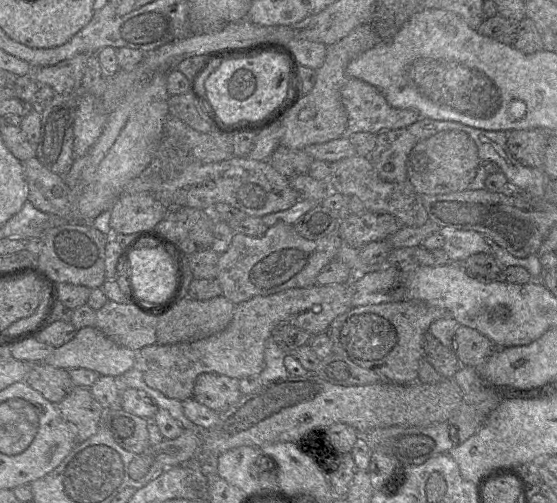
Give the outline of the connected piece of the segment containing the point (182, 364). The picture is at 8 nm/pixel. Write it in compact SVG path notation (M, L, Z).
M352 283L313 285L304 288L290 288L266 296L255 296L237 304L230 324L221 332L192 342L168 345L157 343L136 351L135 366L141 372L145 383L164 396L181 402L193 398L193 388L197 377L203 373L216 373L227 377L242 379L258 376L265 367L264 352L267 340L280 324L291 324L314 335L326 332L335 318L351 309L353 298Z

